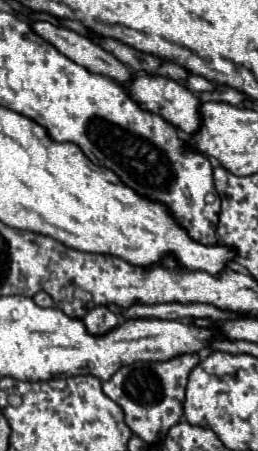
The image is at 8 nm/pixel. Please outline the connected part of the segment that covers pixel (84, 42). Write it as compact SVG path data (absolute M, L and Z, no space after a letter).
M32 22L30 26L34 28L34 32L38 32L38 36L54 44L54 48L58 48L64 56L70 56L70 60L74 60L76 64L82 64L86 70L110 76L116 82L128 82L132 78L128 68L114 54L106 52L90 38L84 38L70 28L54 26L50 22Z

